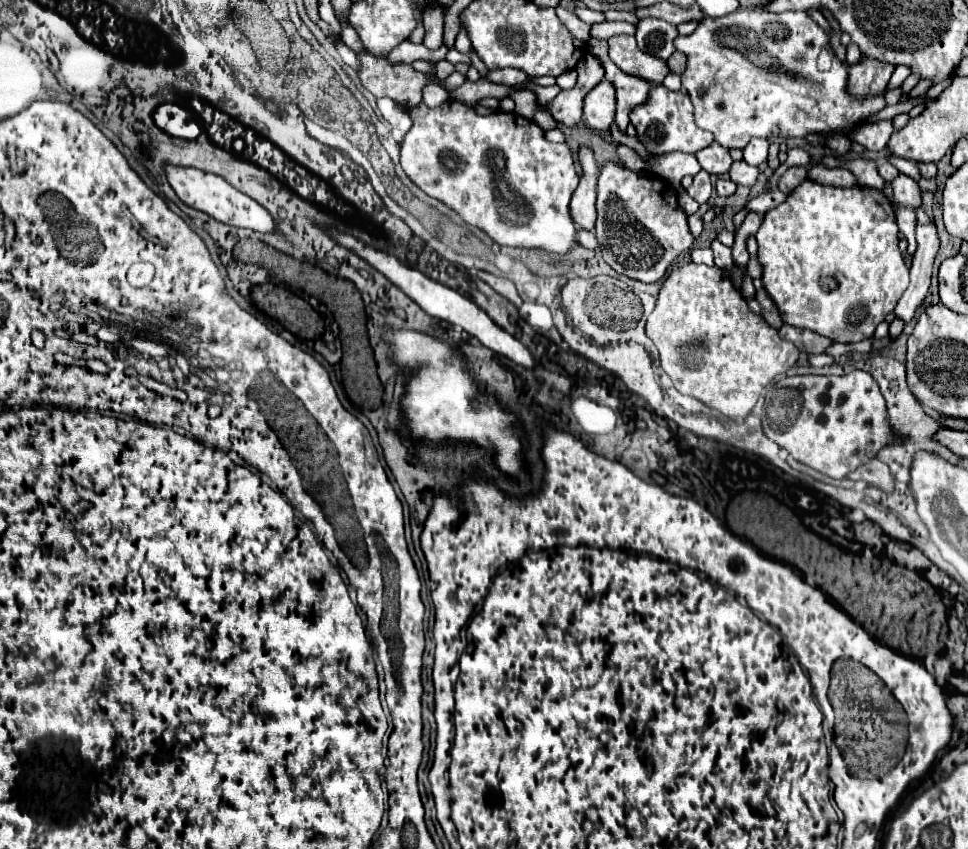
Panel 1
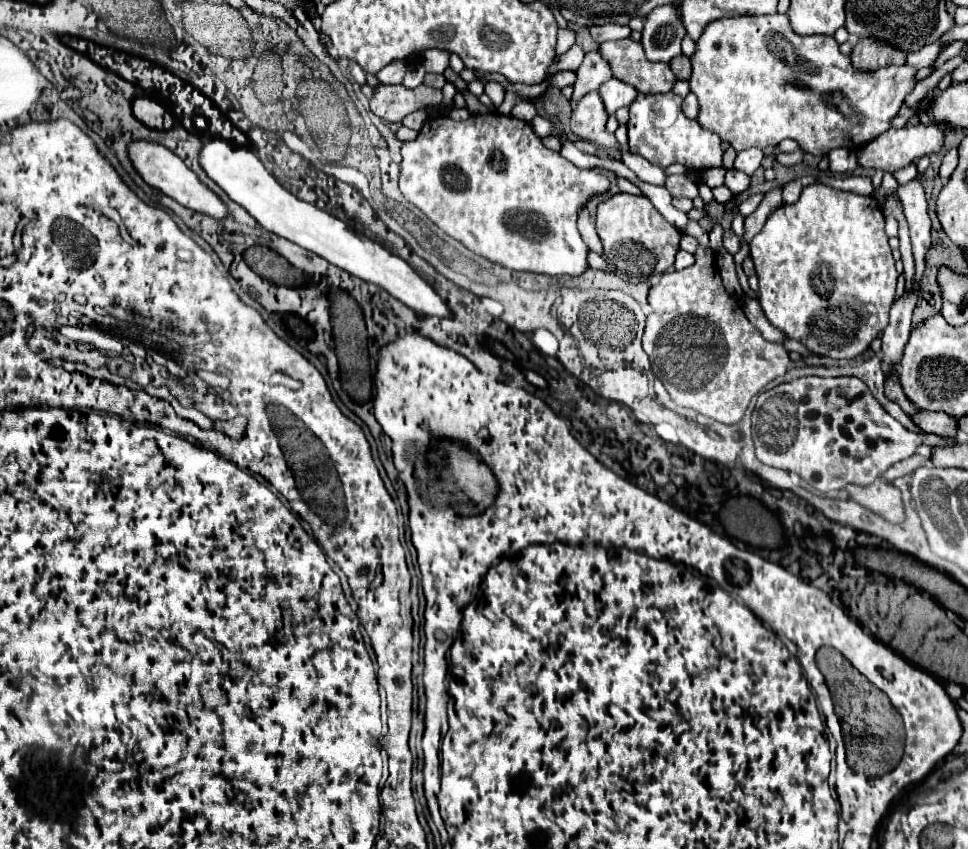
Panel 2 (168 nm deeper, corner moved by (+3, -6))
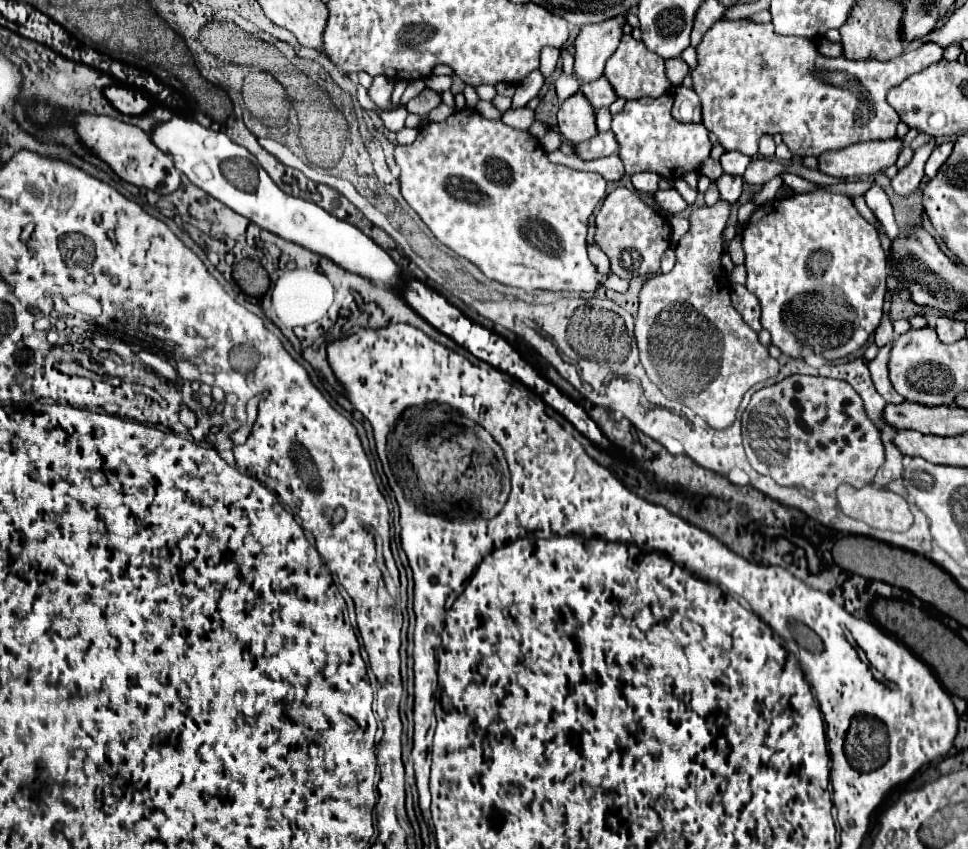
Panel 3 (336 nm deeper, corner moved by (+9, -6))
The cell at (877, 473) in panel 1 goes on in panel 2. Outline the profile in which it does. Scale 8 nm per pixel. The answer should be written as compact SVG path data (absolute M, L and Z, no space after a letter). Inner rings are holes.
M877 479L871 485L847 485L845 491L853 501L869 509L871 513L883 517L891 523L903 523L905 521L905 509L903 509L903 497L897 487L891 483Z

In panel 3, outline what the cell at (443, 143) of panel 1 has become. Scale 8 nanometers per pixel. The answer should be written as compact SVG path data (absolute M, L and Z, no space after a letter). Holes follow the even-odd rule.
M471 107L455 111L447 123L427 123L411 145L395 147L395 161L401 169L403 199L443 245L475 263L489 279L525 291L597 289L599 273L587 257L587 221L605 197L607 181L601 175L551 163L529 131L485 119Z

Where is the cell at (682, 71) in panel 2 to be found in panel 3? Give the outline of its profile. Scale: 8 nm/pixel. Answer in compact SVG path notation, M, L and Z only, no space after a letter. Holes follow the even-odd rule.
M681 57L667 59L667 61L665 61L665 69L667 69L667 79L669 79L675 87L681 85L681 81L689 75L689 65L687 65Z

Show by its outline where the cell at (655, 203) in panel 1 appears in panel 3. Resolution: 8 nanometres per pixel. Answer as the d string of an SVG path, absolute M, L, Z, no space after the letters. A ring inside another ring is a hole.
M619 187L605 197L595 217L595 243L609 257L611 273L617 277L647 277L659 273L661 255L671 243L671 227L665 217L641 203L633 191Z

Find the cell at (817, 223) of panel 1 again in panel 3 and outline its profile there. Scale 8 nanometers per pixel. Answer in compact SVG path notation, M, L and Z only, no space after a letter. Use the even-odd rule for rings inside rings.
M813 191L761 205L743 229L743 251L747 267L745 287L759 299L761 325L771 333L773 345L785 355L821 355L829 361L841 359L861 349L877 329L887 291L887 255L877 229L859 215L847 195Z

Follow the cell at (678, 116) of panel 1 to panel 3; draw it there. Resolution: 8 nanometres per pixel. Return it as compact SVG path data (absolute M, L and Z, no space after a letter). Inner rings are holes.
M673 95L661 97L641 97L627 101L623 111L613 115L611 131L619 143L619 157L629 175L641 171L653 171L661 177L675 181L687 171L699 171L703 161L709 157L713 143L709 141L709 131L703 123L679 123L671 117Z

